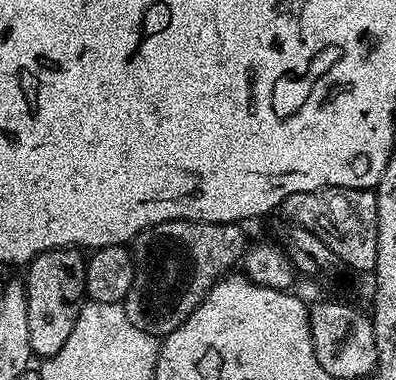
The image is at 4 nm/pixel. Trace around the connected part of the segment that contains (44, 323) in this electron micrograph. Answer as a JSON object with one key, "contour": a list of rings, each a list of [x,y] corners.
{"contour":[[[71,246],[39,253],[27,264],[26,271],[29,272],[23,276],[23,282],[27,293],[27,322],[34,356],[52,357],[59,353],[59,349],[63,349],[64,343],[71,337],[71,329],[75,329],[75,321],[86,298],[86,262],[86,256]]]}

